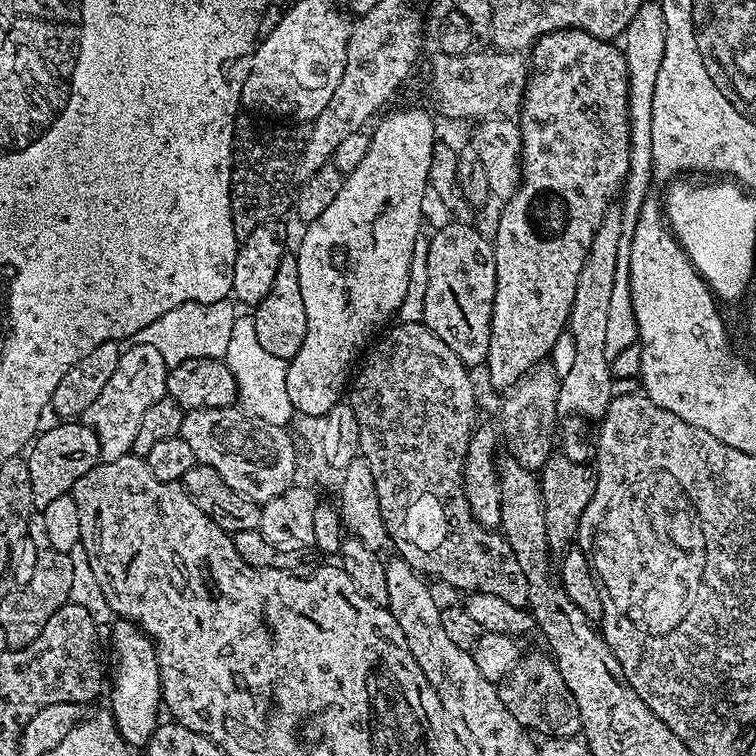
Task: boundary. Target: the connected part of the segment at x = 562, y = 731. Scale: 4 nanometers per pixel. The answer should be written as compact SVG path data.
M545 654L545 656L525 655L523 658L521 658L520 661L518 661L516 663L512 673L509 674L505 680L500 681L500 683L498 685L498 691L500 693L500 697L502 698L502 702L510 710L510 714L514 714L514 718L518 718L518 722L520 724L523 724L525 726L531 726L531 724L533 724L533 726L536 728L548 728L552 724L552 731L550 731L550 732L553 737L572 738L577 735L578 732L576 732L576 731L578 731L580 727L582 727L582 726L583 726L583 728L585 727L586 716L585 716L584 712L583 712L583 714L580 713L580 700L578 697L575 696L574 693L572 693L573 685L570 683L570 680L569 680L570 685L568 685L568 680L566 677L563 676L562 673L560 673L559 667L561 668L561 665L559 663L557 663L557 661L555 659L553 659L553 657L551 655L548 655L548 654Z

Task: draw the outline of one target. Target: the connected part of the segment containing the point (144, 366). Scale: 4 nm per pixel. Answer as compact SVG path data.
M133 343L133 348L125 347L120 354L120 365L114 370L114 378L106 384L102 394L88 407L87 423L91 424L100 439L101 461L117 460L131 453L138 426L154 402L168 396L168 373L170 365L153 344Z

